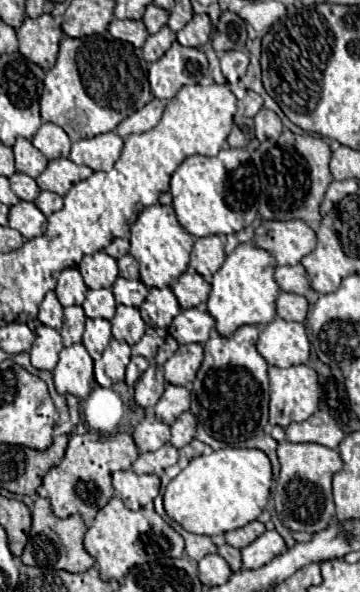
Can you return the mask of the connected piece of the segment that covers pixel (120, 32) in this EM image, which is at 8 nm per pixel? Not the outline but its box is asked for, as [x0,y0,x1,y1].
[109,19,147,47]

